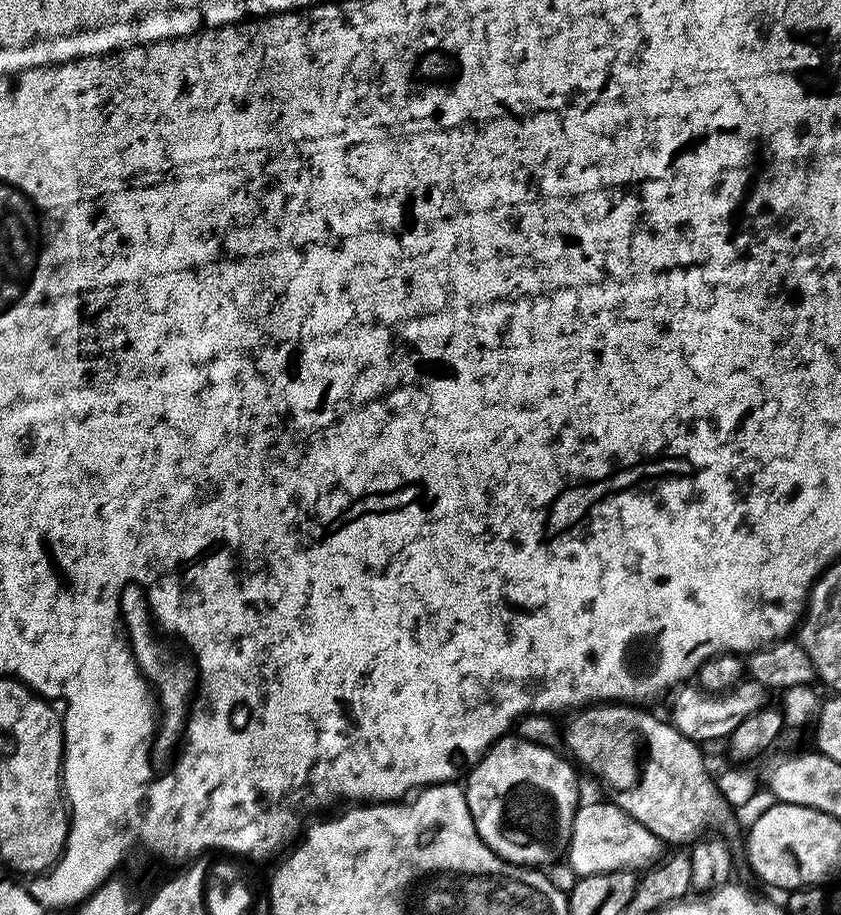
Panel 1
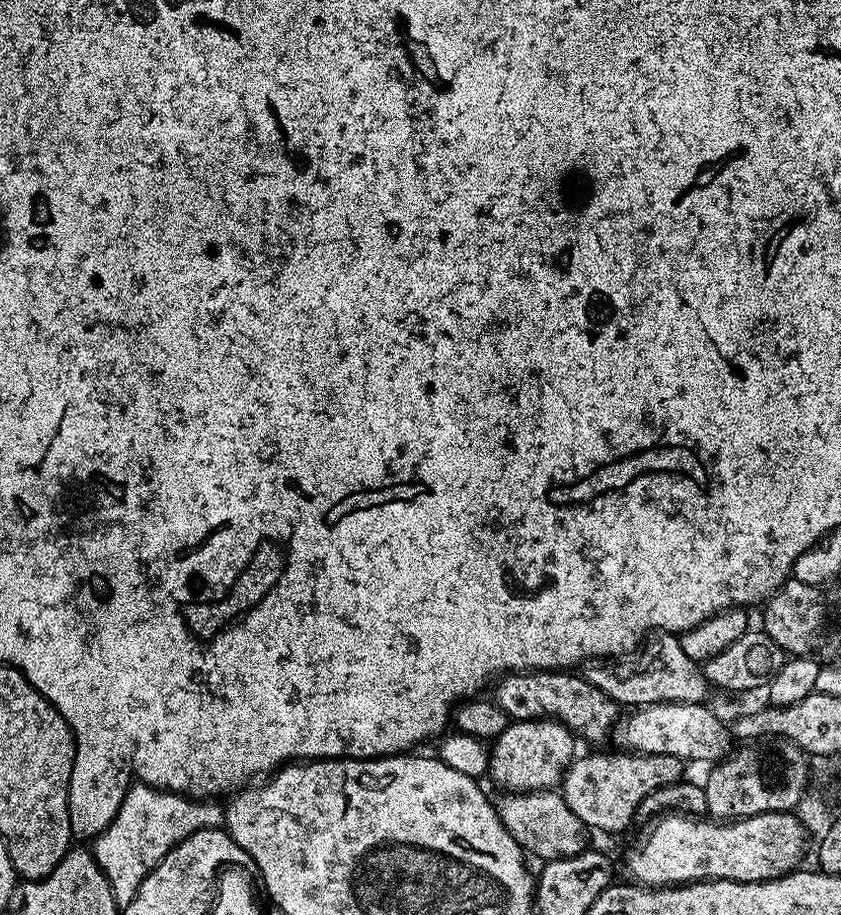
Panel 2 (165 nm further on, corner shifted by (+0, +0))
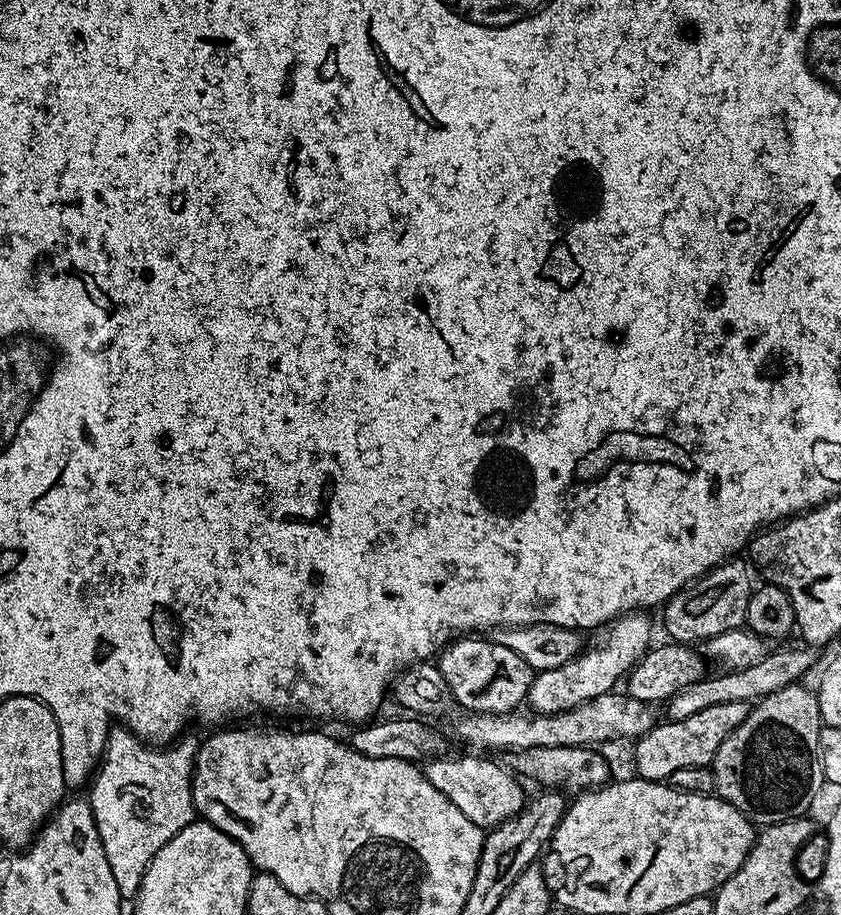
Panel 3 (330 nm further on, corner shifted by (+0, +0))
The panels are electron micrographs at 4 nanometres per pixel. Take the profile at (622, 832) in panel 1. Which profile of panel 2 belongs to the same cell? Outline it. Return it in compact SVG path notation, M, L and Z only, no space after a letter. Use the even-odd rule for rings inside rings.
M545 790L543 792L518 792L515 794L501 795L501 800L495 801L496 812L500 815L500 821L506 826L506 830L514 837L524 849L525 853L541 856L541 861L558 860L562 856L577 856L585 851L584 833L586 827L577 818L573 810L566 804L561 793L556 790Z

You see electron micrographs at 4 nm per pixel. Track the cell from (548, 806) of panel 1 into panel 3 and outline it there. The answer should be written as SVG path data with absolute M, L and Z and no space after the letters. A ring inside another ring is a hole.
M639 611L620 617L605 631L609 632L605 634L601 644L596 644L593 648L585 647L581 655L554 670L536 672L528 691L527 707L532 707L529 709L533 713L553 716L613 691L617 687L616 683L619 680L621 683L627 677L653 643L652 624L644 616L647 615Z

